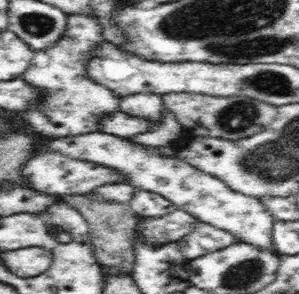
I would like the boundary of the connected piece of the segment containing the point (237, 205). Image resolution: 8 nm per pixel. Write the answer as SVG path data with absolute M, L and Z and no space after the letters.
M104 131L50 139L50 142L45 142L43 145L40 145L38 151L42 149L55 150L60 154L65 154L76 160L93 162L94 164L111 168L118 174L121 174L121 176L125 178L126 183L136 188L136 191L146 190L148 192L160 194L160 197L166 198L172 205L176 206L176 209L192 215L194 219L198 219L198 221L211 226L216 226L216 228L220 228L220 230L226 230L230 232L234 238L240 240L240 242L246 242L252 246L260 247L260 249L270 251L270 253L274 252L274 255L280 258L280 255L274 251L272 242L272 226L274 226L276 221L272 214L264 208L264 204L261 200L241 194L239 191L232 190L232 188L228 188L219 178L206 174L196 167L190 166L180 158L164 156L156 149L150 149L150 147L135 143L131 139L117 137L113 134L105 133Z

